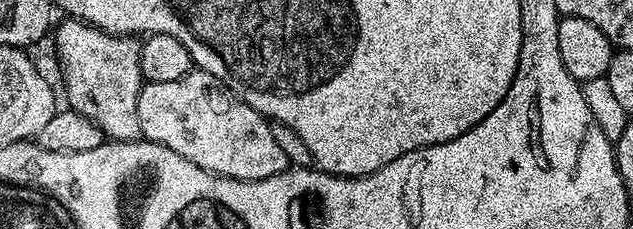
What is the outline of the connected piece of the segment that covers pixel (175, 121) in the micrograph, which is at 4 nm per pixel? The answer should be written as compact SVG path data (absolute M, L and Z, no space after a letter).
M193 69L179 81L145 83L138 97L140 133L151 143L174 149L211 175L258 181L289 170L286 153L274 141L270 122L227 89L212 91L210 73Z

